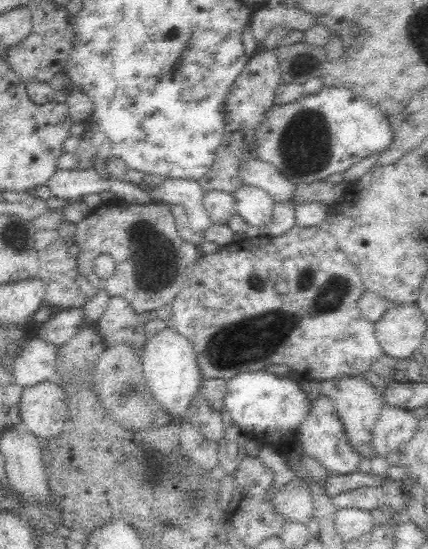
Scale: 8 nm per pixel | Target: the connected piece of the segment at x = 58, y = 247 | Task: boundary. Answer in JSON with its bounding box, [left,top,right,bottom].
[35,229,94,311]

